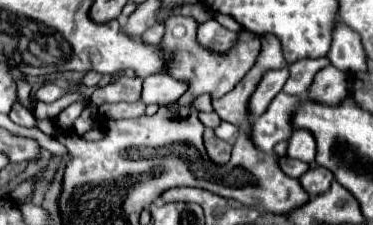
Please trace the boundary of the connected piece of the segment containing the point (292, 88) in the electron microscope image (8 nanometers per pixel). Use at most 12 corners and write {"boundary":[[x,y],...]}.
{"boundary":[[328,58],[290,64],[286,94],[302,96],[318,70],[330,66]]}

